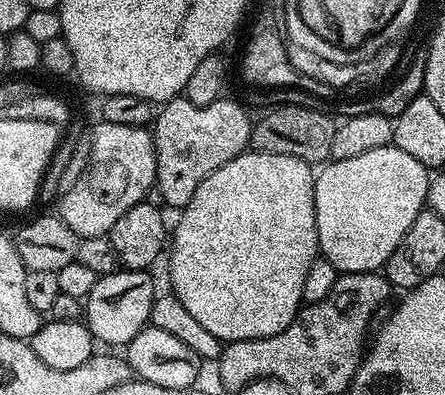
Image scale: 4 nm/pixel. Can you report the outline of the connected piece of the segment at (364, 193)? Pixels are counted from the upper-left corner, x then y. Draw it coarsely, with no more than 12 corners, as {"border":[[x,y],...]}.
{"border":[[394,145],[316,174],[319,253],[340,274],[388,263],[428,201]]}

